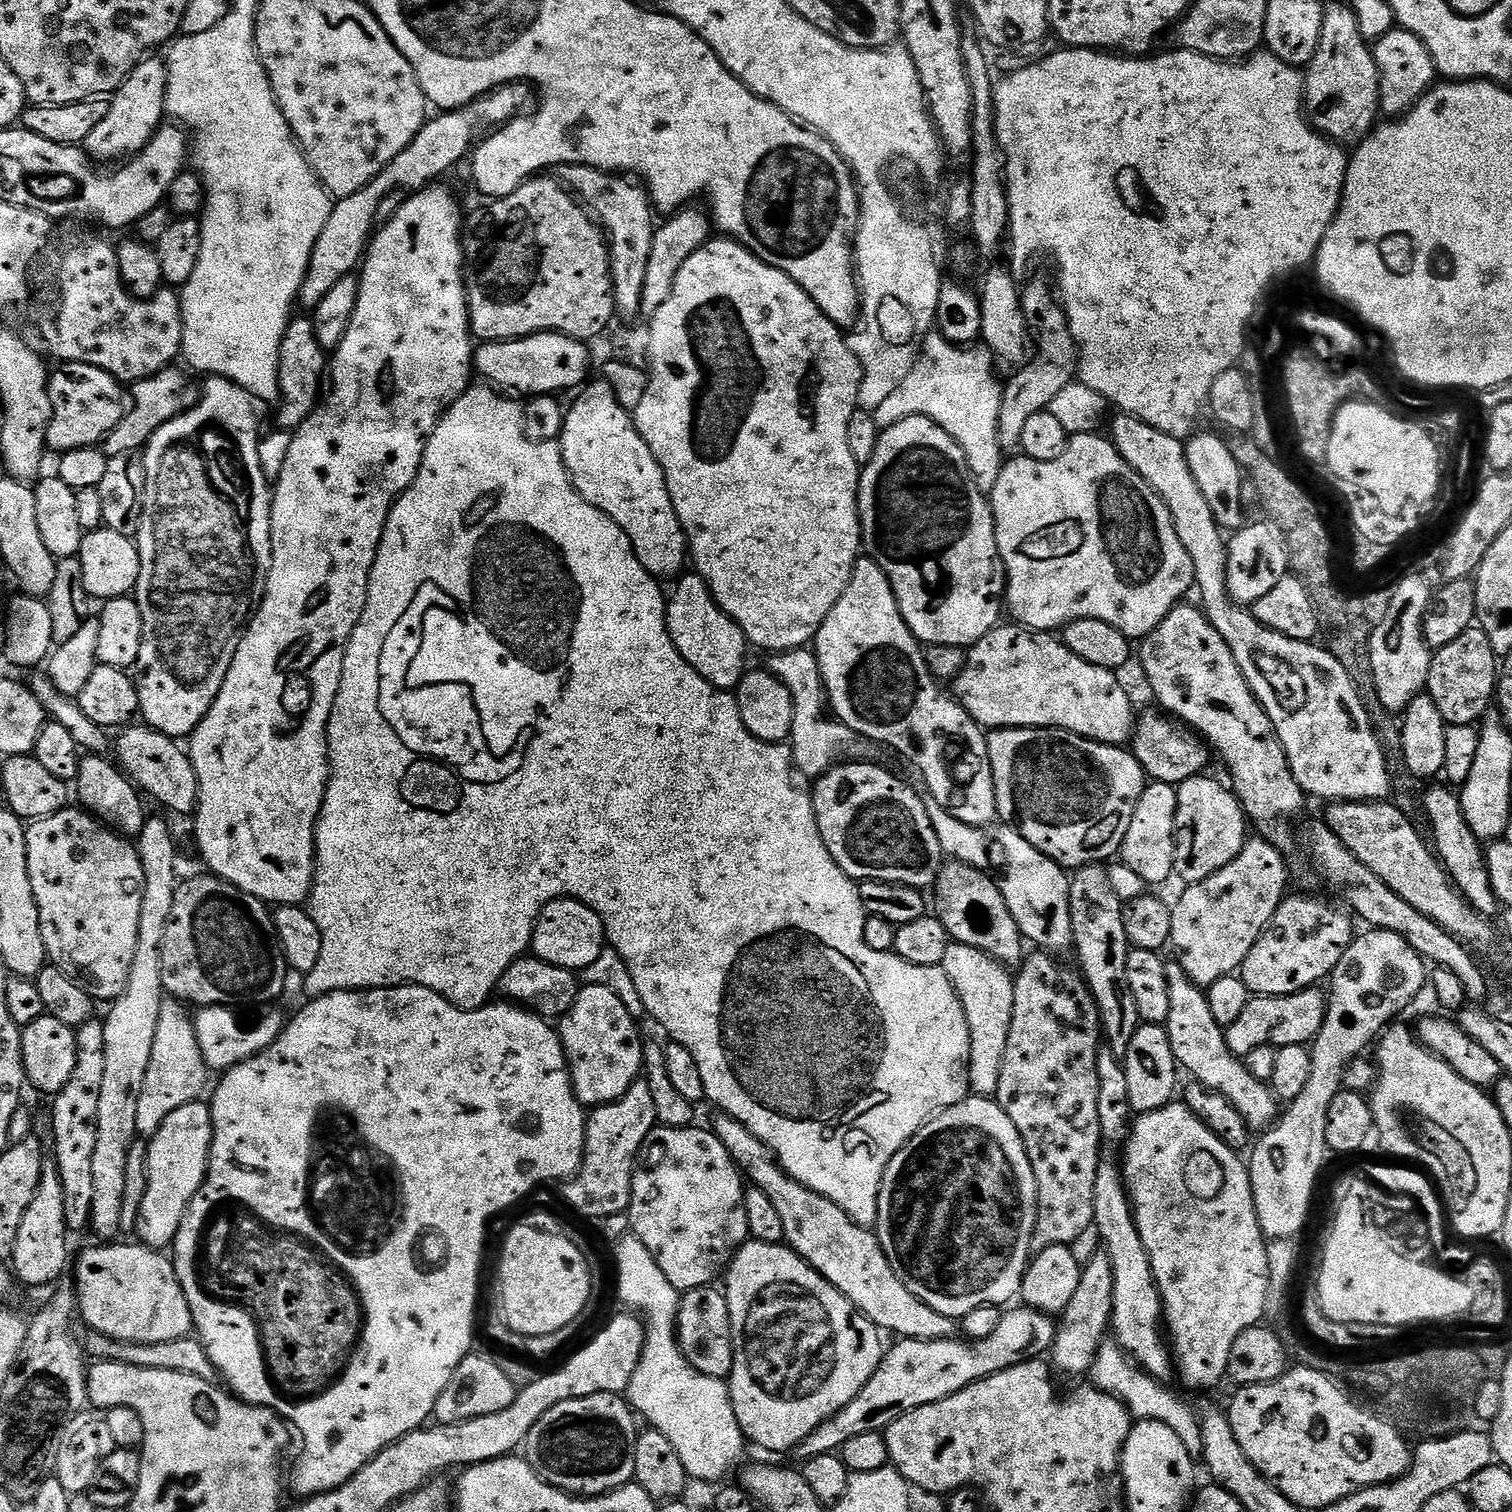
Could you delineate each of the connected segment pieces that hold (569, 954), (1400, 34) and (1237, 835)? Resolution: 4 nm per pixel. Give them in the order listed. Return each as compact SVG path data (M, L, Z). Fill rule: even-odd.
M552 900L540 911L540 917L536 923L536 929L532 935L531 955L537 956L542 962L550 962L554 966L571 968L573 970L584 969L606 947L606 937L602 918L590 910L581 900Z
M1402 27L1393 28L1382 39L1375 41L1372 56L1376 60L1380 75L1380 110L1385 117L1403 116L1437 83L1438 73L1431 54L1417 36Z
M1201 774L1182 782L1176 788L1178 798L1178 810L1176 811L1176 870L1175 875L1184 879L1185 885L1197 884L1210 874L1222 870L1222 866L1230 866L1234 858L1242 850L1245 840L1250 836L1250 821L1244 814L1244 807L1240 804L1240 797L1231 787L1219 784L1211 780L1208 774Z

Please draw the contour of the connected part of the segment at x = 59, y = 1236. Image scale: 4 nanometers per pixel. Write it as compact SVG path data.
M48 1162L44 1165L44 1173L34 1199L30 1201L30 1207L22 1218L22 1226L18 1226L18 1239L14 1241L10 1257L10 1267L15 1279L32 1288L40 1288L43 1284L55 1285L61 1279L59 1276L63 1274L64 1267L67 1264L69 1267L70 1264L68 1239L70 1233L66 1222L66 1202L62 1198L62 1178L55 1163Z

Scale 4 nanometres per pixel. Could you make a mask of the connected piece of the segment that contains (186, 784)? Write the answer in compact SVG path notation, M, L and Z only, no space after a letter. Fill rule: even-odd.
M147 726L136 727L125 727L119 733L121 736L116 744L115 756L119 767L141 793L149 792L162 807L180 816L191 817L195 813L198 798L198 778L194 774L191 755L185 749L183 752L173 737Z

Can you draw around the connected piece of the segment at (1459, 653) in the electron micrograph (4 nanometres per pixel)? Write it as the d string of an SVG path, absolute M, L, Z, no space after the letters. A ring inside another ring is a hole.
M1478 626L1467 628L1450 646L1435 649L1426 694L1438 706L1445 725L1471 724L1485 719L1484 711L1494 704L1498 679L1498 657L1490 638Z

